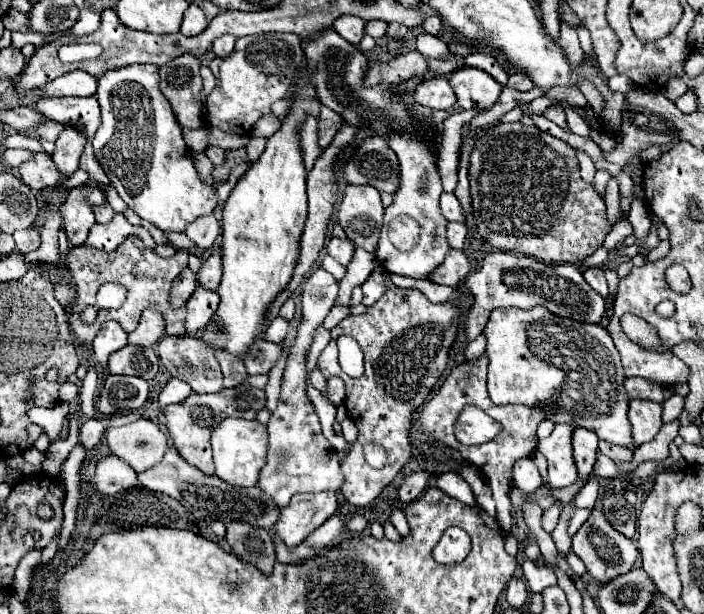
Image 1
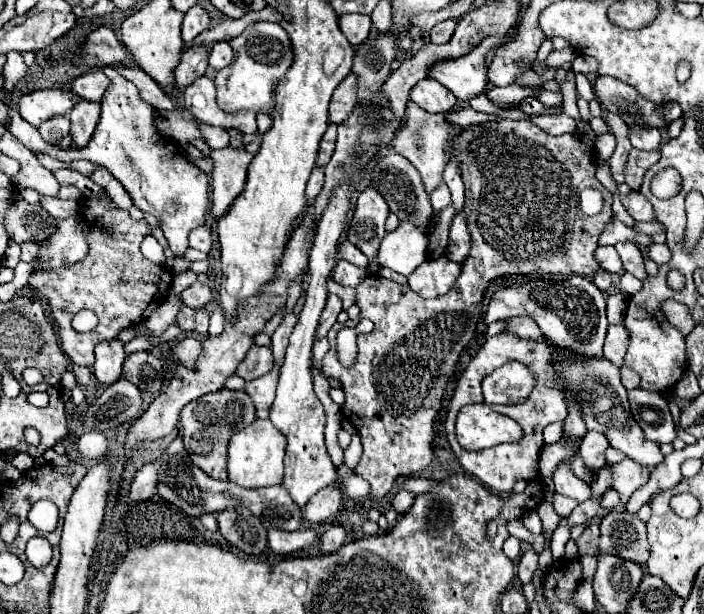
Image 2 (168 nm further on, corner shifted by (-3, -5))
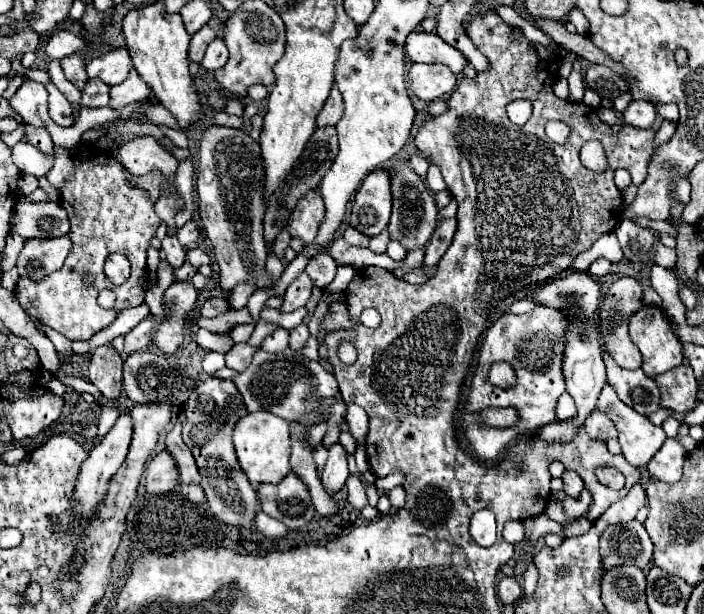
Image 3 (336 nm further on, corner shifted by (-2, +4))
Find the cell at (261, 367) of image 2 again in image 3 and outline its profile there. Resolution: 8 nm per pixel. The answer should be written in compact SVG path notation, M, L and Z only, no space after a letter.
M244 342L244 344L234 344L234 346L226 352L226 366L232 368L232 370L244 372L244 370L250 366L256 350L258 350L256 346L250 346L250 344L246 344L246 342Z

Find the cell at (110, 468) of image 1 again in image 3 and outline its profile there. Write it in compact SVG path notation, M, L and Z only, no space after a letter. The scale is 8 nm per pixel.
M166 450L148 462L144 480L146 480L144 486L148 494L164 494L164 492L174 490L176 480L178 480L178 470L172 456Z

